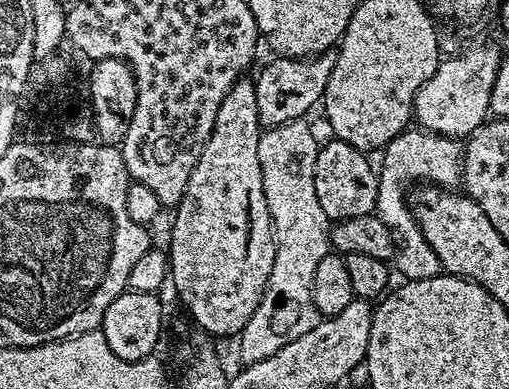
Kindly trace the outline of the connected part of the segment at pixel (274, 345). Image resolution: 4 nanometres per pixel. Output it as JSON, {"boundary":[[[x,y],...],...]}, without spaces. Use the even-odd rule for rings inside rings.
{"boundary":[[[306,120],[290,121],[272,129],[263,129],[259,135],[257,159],[261,163],[261,179],[265,191],[265,203],[269,207],[271,227],[275,231],[275,258],[273,271],[269,271],[269,279],[265,283],[265,291],[261,303],[257,303],[257,311],[249,319],[249,323],[241,334],[243,340],[243,361],[250,363],[260,361],[285,347],[285,343],[293,343],[293,339],[301,339],[305,331],[313,331],[321,320],[317,307],[313,303],[313,274],[317,272],[317,263],[325,259],[331,249],[329,222],[325,211],[321,211],[321,203],[317,203],[317,186],[313,184],[313,167],[317,163],[320,142],[315,141]]]}

